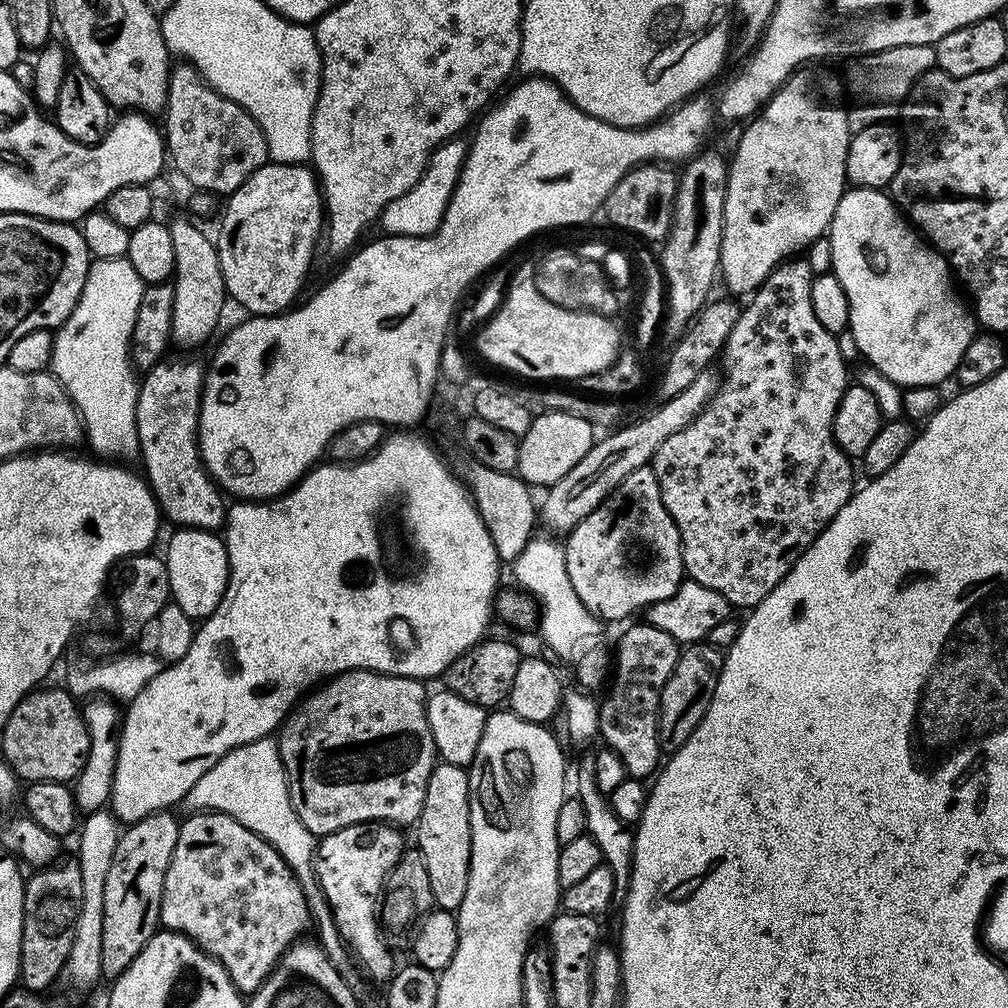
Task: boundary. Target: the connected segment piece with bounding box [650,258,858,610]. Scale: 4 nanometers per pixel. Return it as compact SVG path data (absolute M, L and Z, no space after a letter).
M789 258L783 264L776 265L775 270L760 285L759 291L749 299L753 300L748 305L743 305L739 318L730 330L728 340L722 349L724 372L722 371L716 395L701 410L696 420L690 422L680 433L671 434L670 438L659 446L650 463L652 473L658 478L662 502L680 531L687 579L698 582L710 590L718 590L718 594L722 594L722 598L726 598L726 602L733 609L751 610L768 597L774 586L778 586L778 582L782 582L782 578L786 578L789 570L796 565L800 555L815 542L820 531L836 517L842 506L846 506L858 484L852 477L853 461L838 446L832 429L838 402L844 391L850 387L848 368L844 365L844 356L840 353L839 342L836 341L839 339L833 332L826 330L826 326L822 326L818 318L814 318L813 308L810 306L813 279L814 273L807 259Z

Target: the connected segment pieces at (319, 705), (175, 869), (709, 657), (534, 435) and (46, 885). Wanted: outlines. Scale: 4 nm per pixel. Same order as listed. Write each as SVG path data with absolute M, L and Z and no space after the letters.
M358 668L354 672L342 672L333 676L327 682L321 683L311 694L305 695L297 703L294 711L285 716L284 723L278 729L278 743L280 757L284 763L284 773L288 775L288 789L290 802L306 830L319 838L329 836L334 830L342 830L351 824L367 824L373 822L387 822L393 826L415 825L422 814L422 806L426 798L426 786L432 769L438 763L436 743L430 734L428 721L428 705L426 703L425 685L411 676L387 676L384 672L367 672L365 668Z
M196 810L191 815L192 817L188 821L185 819L181 823L180 837L174 846L170 866L166 870L166 882L162 890L162 906L160 907L161 925L167 931L180 932L184 936L189 936L205 954L214 957L223 966L226 974L230 974L234 986L240 993L251 994L259 990L262 982L266 982L266 978L276 969L276 963L283 958L285 952L303 937L300 935L308 928L310 905L306 902L302 886L298 882L298 878L293 874L290 865L282 858L282 854L278 854L278 850L274 850L274 846L270 846L270 842L266 842L257 832L251 832L249 828L242 826L242 822L238 822L221 812L201 812Z
M707 642L689 644L681 651L674 674L670 674L670 678L666 678L666 686L662 686L660 747L665 753L678 751L702 722L724 669L724 657L725 653L717 645Z
M543 412L541 416L533 416L532 424L526 430L526 434L519 437L518 443L518 475L525 484L529 486L537 486L536 484L544 484L543 486L551 486L568 474L583 458L583 456L591 450L594 443L594 429L590 422L586 422L586 418L574 418L574 414L558 414L557 412Z
M76 862L72 864L57 863L55 866L42 868L33 871L32 875L24 881L24 925L22 926L22 942L20 943L20 974L19 979L24 980L23 987L29 992L37 994L43 993L43 988L48 988L53 983L54 985L59 981L60 971L62 966L66 962L66 958L70 954L70 942L74 942L74 930L76 929L76 923L78 922L78 914L80 913L80 907L82 906L82 874L80 873L80 865Z

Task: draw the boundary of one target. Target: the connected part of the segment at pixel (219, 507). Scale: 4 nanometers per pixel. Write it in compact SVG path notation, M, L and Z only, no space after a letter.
M184 356L162 358L147 369L139 381L140 393L136 403L136 429L140 443L139 459L144 459L143 475L156 496L156 503L165 517L181 528L223 529L226 523L226 503L221 489L208 475L200 458L200 395L204 392L205 365Z

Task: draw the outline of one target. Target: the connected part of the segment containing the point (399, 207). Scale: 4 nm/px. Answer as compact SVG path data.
M463 139L445 140L428 161L426 170L419 182L405 196L390 202L384 207L378 221L385 233L393 236L431 236L440 227L450 198L454 194L456 184L460 180L460 170L464 167L466 144Z

